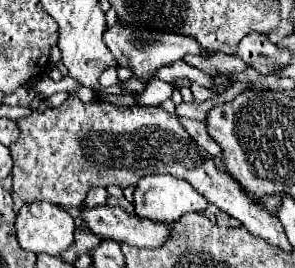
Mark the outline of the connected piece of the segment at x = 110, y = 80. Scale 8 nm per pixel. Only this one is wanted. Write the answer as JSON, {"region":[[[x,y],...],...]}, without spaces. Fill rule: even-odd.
{"region":[[[108,67],[103,73],[102,78],[99,78],[99,84],[101,87],[109,89],[109,88],[119,88],[123,91],[132,92],[132,90],[129,90],[127,88],[121,88],[120,80],[117,75],[117,69],[113,67]]]}

